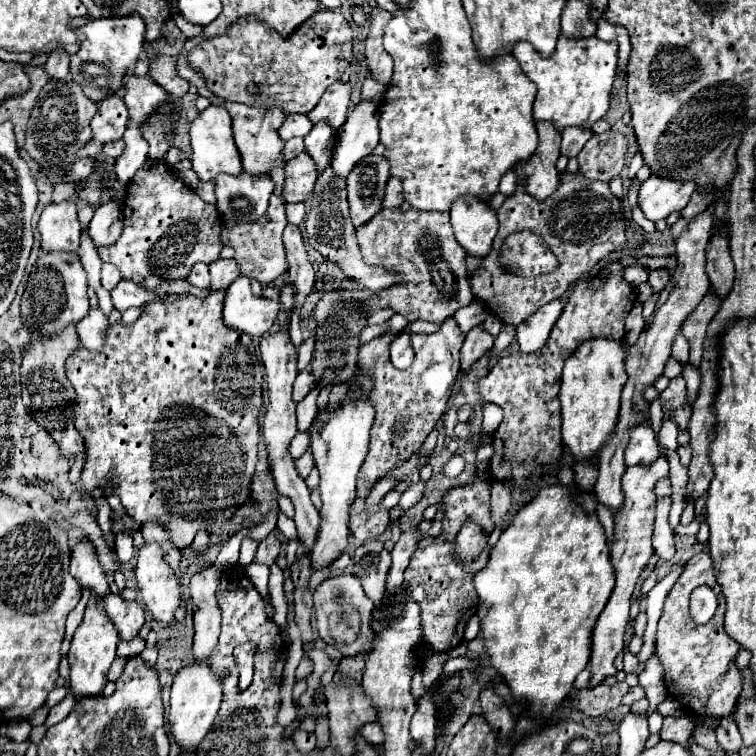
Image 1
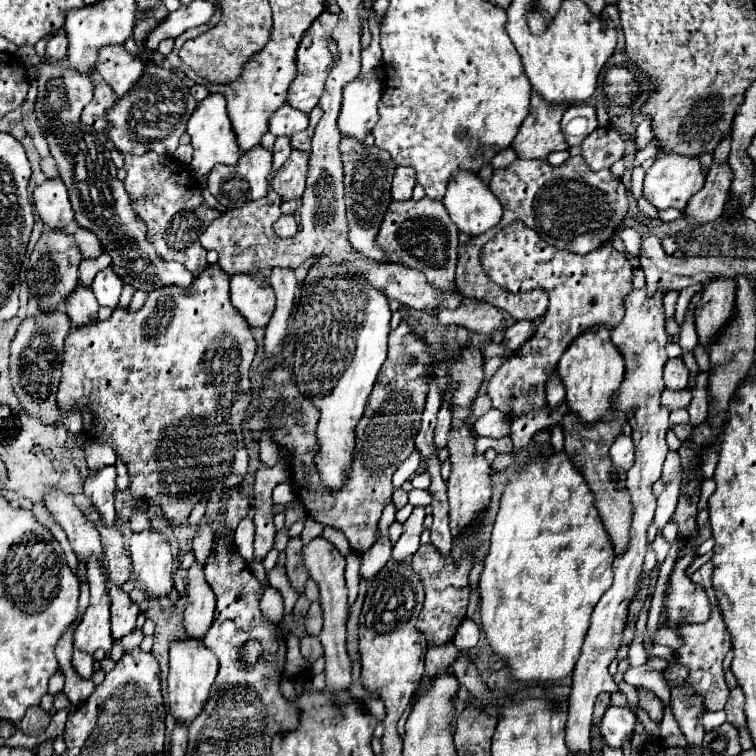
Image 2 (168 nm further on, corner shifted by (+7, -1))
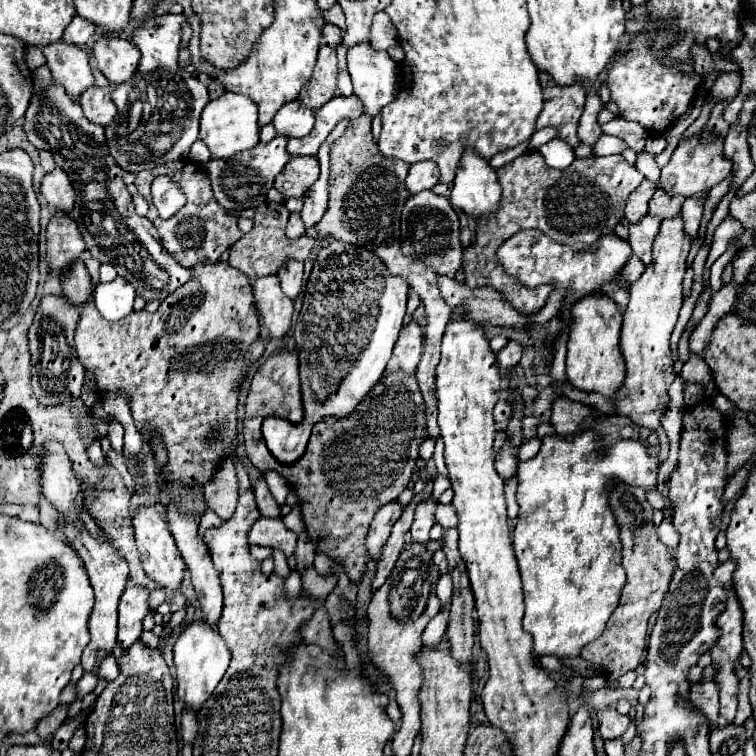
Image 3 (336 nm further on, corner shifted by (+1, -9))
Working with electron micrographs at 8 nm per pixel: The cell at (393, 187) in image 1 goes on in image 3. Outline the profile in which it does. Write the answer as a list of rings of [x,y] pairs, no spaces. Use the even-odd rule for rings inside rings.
[[[419,161],[411,165],[407,181],[405,181],[411,195],[423,189],[431,189],[437,183],[439,183],[439,167],[435,165],[435,161]]]

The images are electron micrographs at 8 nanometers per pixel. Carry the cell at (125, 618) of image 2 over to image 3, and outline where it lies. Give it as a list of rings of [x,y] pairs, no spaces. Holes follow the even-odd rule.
[[[127,585],[119,601],[119,635],[117,643],[129,649],[141,637],[141,621],[149,613],[149,589],[141,585]]]

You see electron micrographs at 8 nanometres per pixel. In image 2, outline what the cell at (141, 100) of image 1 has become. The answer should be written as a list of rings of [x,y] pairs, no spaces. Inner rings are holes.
[[[109,47],[101,51],[101,57],[97,59],[97,71],[121,99],[139,83],[145,65],[137,55],[129,55],[125,47]]]

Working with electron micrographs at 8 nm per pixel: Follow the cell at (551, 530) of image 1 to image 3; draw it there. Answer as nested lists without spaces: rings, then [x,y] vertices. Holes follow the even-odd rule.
[[[589,429],[567,437],[545,435],[541,439],[537,457],[519,463],[521,483],[517,487],[517,503],[521,511],[513,531],[513,549],[523,579],[523,629],[533,637],[535,655],[555,655],[559,659],[575,657],[581,653],[583,645],[603,635],[611,613],[619,605],[619,597],[625,585],[619,525],[609,503],[603,503],[603,495],[607,495],[617,483],[653,489],[657,485],[657,473],[657,457],[649,457],[641,443],[617,441],[611,447],[603,447],[601,437]]]

